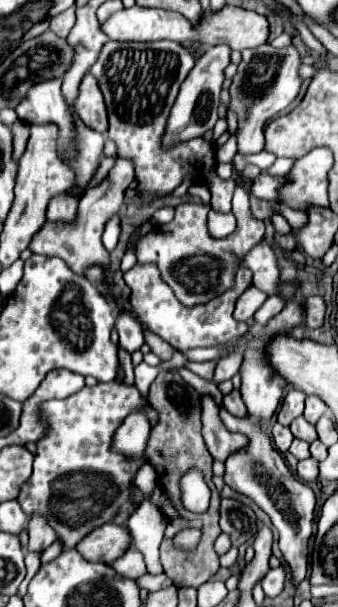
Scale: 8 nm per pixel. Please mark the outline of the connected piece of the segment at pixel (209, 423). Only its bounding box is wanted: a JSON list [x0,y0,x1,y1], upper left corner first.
[202,394,246,460]

